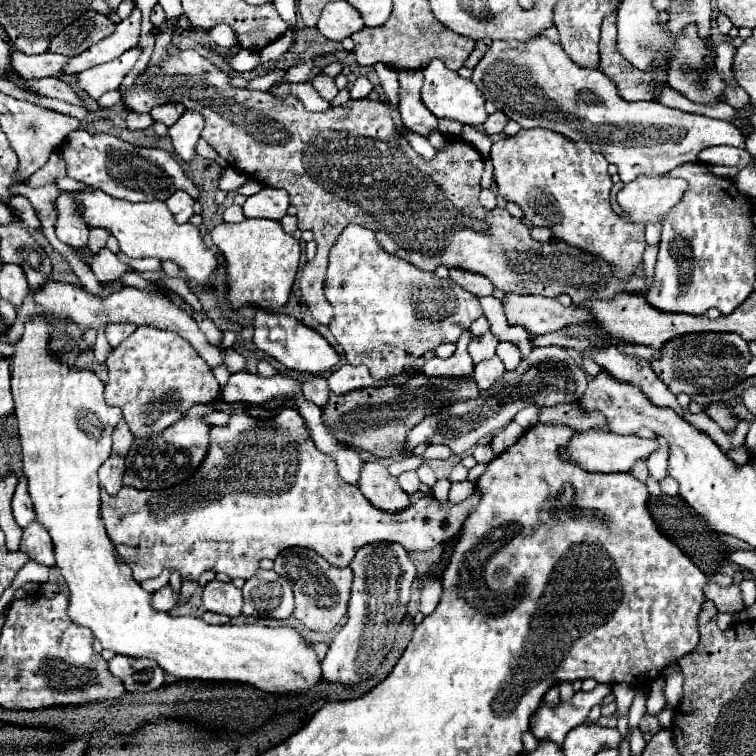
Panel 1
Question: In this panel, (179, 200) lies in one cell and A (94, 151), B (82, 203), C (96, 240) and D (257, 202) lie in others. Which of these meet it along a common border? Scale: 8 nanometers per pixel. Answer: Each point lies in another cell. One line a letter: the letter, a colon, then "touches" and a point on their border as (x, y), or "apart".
A: touches (176, 191)
B: touches (173, 214)
C: apart
D: apart

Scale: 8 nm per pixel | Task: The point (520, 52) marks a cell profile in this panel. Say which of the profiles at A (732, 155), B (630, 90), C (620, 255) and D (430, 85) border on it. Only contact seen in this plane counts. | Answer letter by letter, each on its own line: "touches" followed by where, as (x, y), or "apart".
A: touches (722, 144)
B: touches (619, 92)
C: touches (570, 139)
D: touches (478, 88)

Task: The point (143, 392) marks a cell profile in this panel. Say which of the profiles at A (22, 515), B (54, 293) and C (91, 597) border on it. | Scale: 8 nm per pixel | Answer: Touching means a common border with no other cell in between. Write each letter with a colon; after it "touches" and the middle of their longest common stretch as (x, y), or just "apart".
A: apart
B: touches (183, 339)
C: touches (110, 405)

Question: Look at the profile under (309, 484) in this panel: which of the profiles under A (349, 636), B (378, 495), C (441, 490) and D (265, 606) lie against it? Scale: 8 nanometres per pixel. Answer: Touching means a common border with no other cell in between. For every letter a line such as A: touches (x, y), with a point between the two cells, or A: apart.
A: touches (379, 542)
B: touches (377, 507)
C: touches (437, 499)
D: touches (253, 574)

